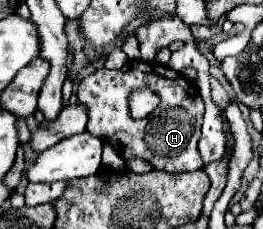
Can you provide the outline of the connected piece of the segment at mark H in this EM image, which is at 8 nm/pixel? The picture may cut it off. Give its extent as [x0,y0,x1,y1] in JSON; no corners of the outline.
[78,61,204,173]

